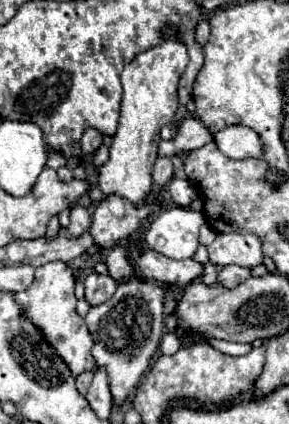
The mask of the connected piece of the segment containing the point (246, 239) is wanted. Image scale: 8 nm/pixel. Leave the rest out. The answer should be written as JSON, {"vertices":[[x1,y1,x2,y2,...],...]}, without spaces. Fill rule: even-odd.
{"vertices":[[219,233,207,251,209,261,219,267,241,265,251,269,263,263,261,239,253,233]]}

